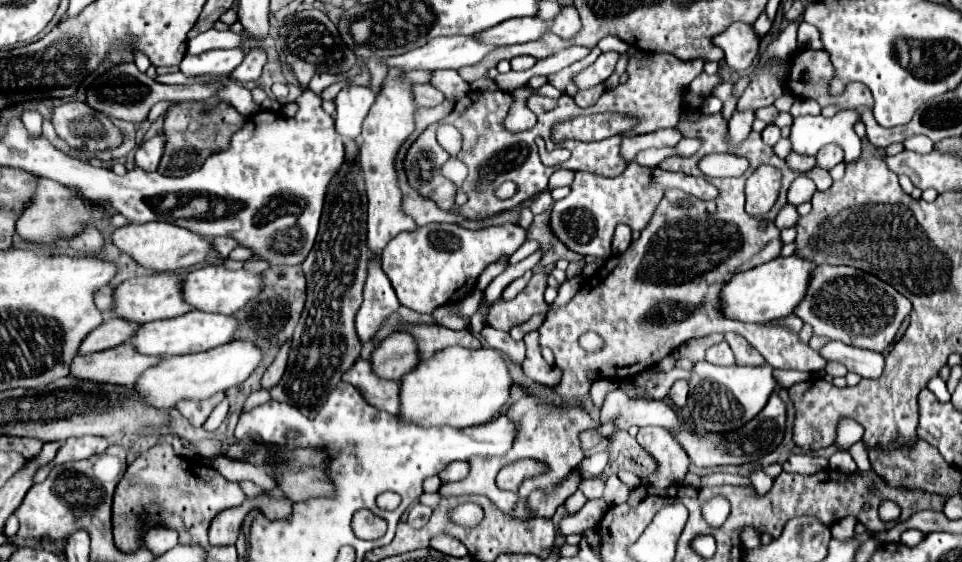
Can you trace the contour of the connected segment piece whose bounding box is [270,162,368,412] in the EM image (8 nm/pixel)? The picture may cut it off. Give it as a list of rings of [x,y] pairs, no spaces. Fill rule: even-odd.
[[[344,162],[340,172],[332,178],[324,202],[316,244],[310,250],[308,258],[304,260],[302,270],[306,276],[306,304],[294,330],[288,368],[282,380],[274,388],[270,388],[270,396],[278,398],[280,402],[288,402],[302,412],[318,412],[326,396],[340,382],[342,374],[358,360],[362,346],[354,328],[354,318],[362,304],[362,288],[368,270],[368,246],[366,246],[366,192],[364,192],[362,170],[356,162]]]

